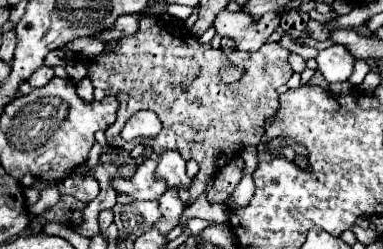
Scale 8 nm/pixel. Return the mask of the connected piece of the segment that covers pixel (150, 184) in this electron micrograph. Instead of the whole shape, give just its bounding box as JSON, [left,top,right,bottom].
[112,159,168,201]

